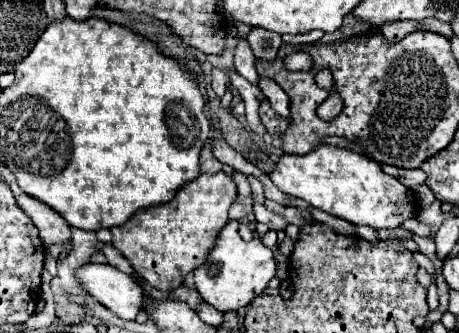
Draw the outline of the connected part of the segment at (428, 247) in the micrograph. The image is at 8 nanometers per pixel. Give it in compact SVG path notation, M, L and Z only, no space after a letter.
M416 234L412 235L412 239L416 242L421 252L428 256L432 261L436 273L440 272L443 267L443 262L437 257L436 246L434 241L427 237L420 237Z

